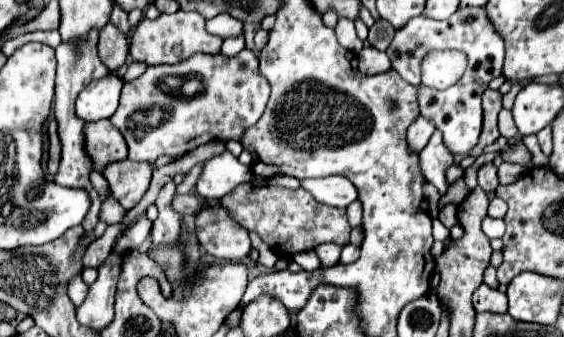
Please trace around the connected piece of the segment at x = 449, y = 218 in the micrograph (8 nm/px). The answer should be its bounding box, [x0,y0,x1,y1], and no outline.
[439,204,457,228]

